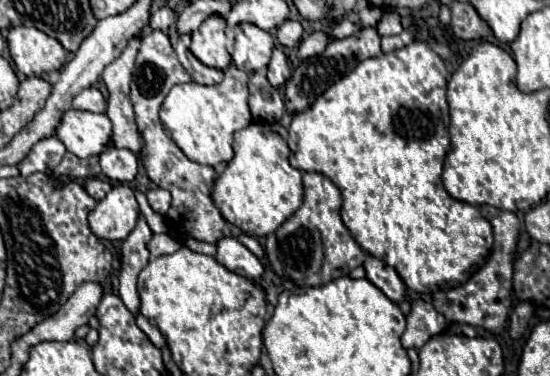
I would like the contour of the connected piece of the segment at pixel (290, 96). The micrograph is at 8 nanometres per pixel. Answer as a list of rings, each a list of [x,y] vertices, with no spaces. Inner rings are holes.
[[[374,27],[362,29],[356,35],[350,35],[346,39],[334,39],[320,55],[302,61],[294,69],[292,77],[286,81],[286,87],[284,87],[286,113],[288,115],[304,113],[304,109],[308,109],[308,105],[312,105],[312,101],[316,101],[316,97],[320,97],[320,93],[324,93],[324,89],[334,85],[344,73],[350,71],[348,65],[358,65],[360,61],[364,61],[368,57],[376,57],[376,55],[380,55],[380,37]]]

